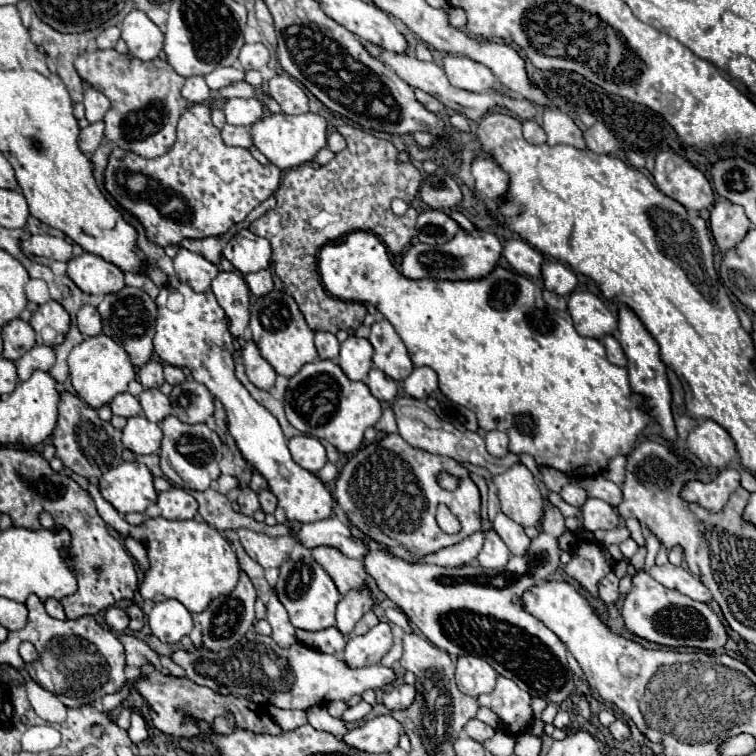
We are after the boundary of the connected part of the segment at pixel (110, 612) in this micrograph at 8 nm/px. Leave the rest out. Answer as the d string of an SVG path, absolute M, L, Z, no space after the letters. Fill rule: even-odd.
M107 608L105 610L105 624L115 632L123 632L129 626L129 616L121 608Z

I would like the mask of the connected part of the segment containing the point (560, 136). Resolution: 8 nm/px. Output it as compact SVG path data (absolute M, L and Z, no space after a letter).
M547 108L543 114L543 130L547 134L547 144L571 144L575 148L585 148L581 130L575 122L557 108Z

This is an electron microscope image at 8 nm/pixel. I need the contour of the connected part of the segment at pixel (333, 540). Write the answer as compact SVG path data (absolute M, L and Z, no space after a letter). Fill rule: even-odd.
M327 518L311 524L303 524L299 530L299 540L307 548L315 546L333 546L341 550L349 558L363 560L369 552L369 546L365 540L355 538L351 534L351 528L343 524L339 518Z

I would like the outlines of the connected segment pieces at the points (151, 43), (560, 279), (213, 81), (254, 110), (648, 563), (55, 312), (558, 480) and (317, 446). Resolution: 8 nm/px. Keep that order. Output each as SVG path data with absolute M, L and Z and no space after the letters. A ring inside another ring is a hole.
M131 10L121 24L121 38L129 46L129 54L139 60L153 60L163 50L163 32L141 10Z
M543 262L541 274L543 274L545 288L559 296L569 296L577 286L577 278L573 270L563 266L561 262Z
M217 68L211 74L207 74L205 80L207 80L207 86L213 92L217 92L217 90L221 90L221 88L233 84L233 82L243 80L243 76L245 76L245 72L243 70L237 70L237 68Z
M229 98L223 112L229 124L251 126L263 116L263 104L257 98Z
M653 534L647 536L647 560L645 560L645 570L649 570L653 564L655 564L655 556L661 548L661 542L657 542L657 538L653 538Z
M49 300L33 312L31 326L37 332L37 344L57 346L65 340L65 334L69 330L69 314L59 302ZM49 330L51 330L51 338L45 338L43 334Z
M541 468L541 474L543 474L543 482L549 490L553 492L559 492L565 484L569 484L569 478L565 474L561 474L559 470L553 470L553 468Z
M295 436L289 440L289 450L293 460L309 472L317 472L327 462L327 454L323 444L311 436Z

